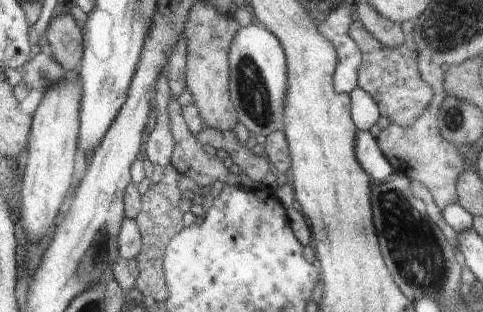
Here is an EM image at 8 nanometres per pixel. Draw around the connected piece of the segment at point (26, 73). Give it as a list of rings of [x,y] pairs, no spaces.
[[[35,50],[18,71],[28,90],[39,89],[41,93],[59,83],[66,73],[47,50]]]

